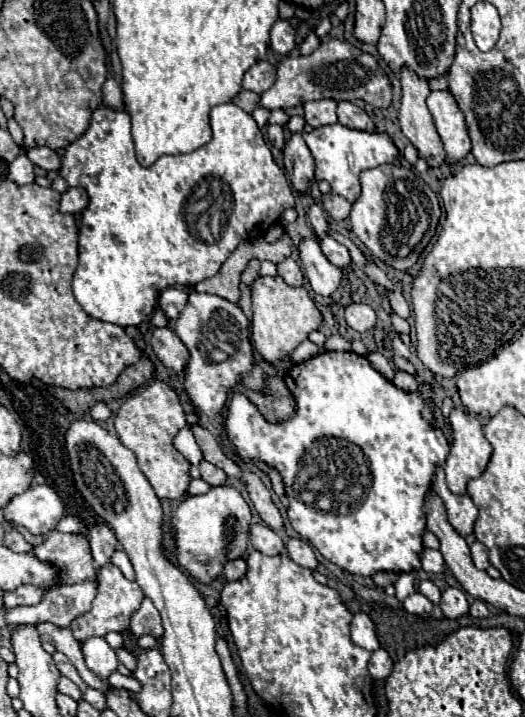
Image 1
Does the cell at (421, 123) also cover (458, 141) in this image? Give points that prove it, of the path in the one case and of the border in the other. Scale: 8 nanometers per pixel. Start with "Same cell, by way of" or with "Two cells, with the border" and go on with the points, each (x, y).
Two cells, with the border (431, 92), (427, 99), (427, 107), (446, 155), (445, 164)

